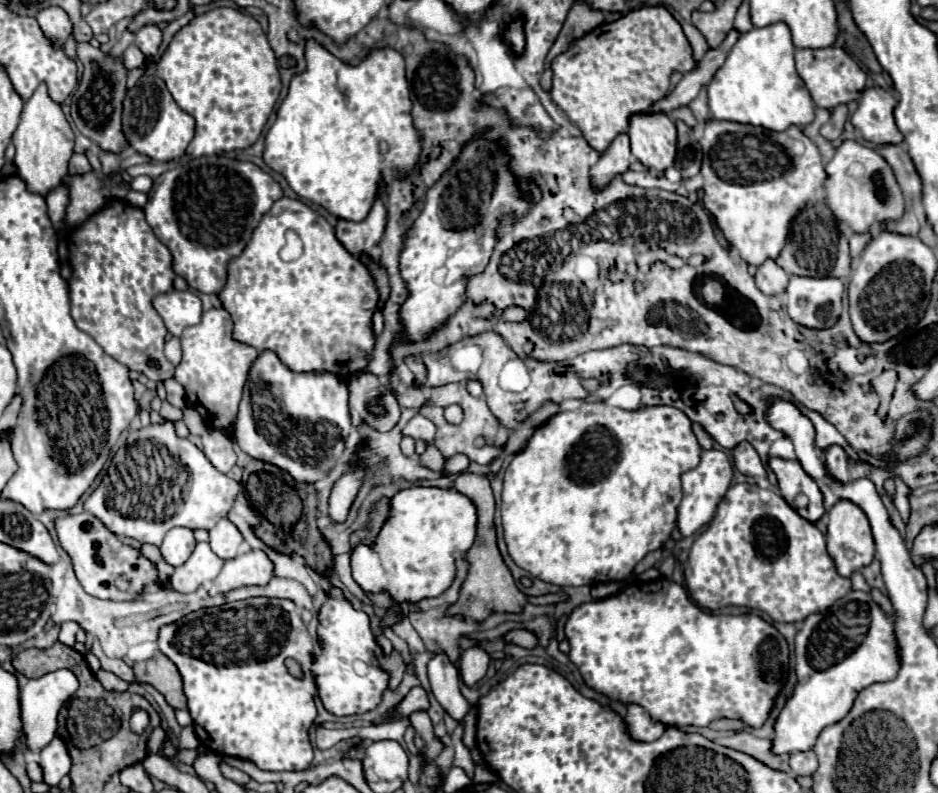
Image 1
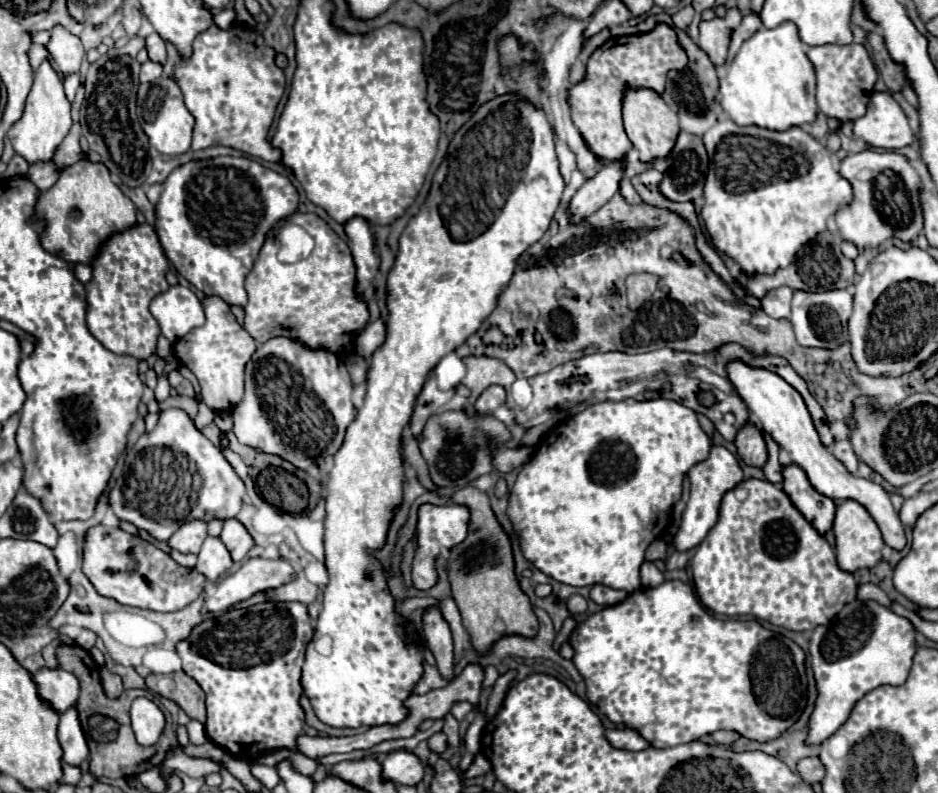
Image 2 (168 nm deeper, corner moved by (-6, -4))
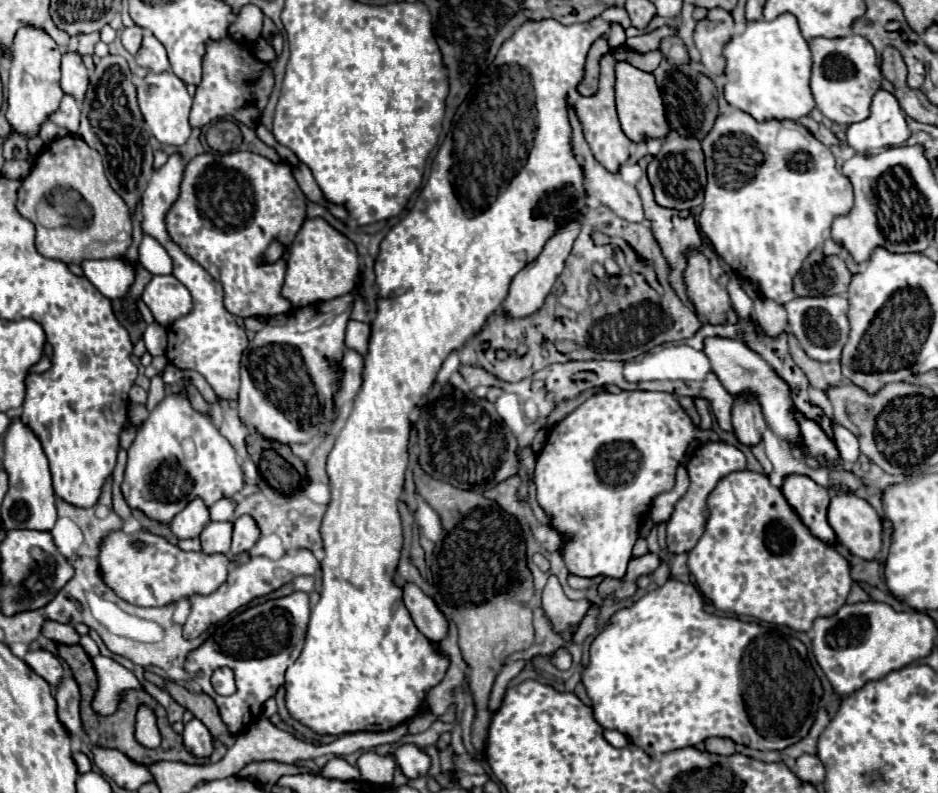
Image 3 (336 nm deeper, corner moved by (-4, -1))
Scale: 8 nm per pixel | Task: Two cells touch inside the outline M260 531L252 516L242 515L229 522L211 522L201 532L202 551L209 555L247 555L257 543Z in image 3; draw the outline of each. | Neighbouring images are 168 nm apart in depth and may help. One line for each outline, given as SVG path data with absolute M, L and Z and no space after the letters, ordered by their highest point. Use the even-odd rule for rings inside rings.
M242 515L232 521L232 543L230 557L235 559L235 554L247 555L253 545L257 543L260 531L252 516Z
M212 521L205 526L199 538L203 553L229 556L232 543L232 521Z

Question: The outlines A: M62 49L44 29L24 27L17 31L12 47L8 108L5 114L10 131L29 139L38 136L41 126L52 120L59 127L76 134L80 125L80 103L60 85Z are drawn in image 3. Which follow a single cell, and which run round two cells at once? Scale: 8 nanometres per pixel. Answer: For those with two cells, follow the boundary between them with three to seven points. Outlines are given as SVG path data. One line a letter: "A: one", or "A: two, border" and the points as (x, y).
A: two, border (66, 93), (60, 99), (59, 107), (51, 115), (51, 119)

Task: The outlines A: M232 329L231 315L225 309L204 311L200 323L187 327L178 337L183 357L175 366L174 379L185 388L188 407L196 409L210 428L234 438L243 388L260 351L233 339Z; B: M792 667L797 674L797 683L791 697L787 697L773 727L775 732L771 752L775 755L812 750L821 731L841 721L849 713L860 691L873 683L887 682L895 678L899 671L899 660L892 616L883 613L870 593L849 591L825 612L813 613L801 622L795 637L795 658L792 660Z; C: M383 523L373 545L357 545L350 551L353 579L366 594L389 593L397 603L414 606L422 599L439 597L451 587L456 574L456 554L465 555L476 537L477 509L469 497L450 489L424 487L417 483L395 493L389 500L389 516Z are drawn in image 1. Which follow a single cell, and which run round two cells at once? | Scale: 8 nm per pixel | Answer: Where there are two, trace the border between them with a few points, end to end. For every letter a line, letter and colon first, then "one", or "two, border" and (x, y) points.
A: one
B: one
C: one

